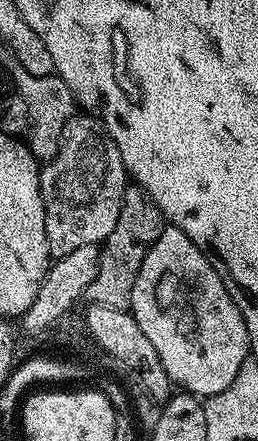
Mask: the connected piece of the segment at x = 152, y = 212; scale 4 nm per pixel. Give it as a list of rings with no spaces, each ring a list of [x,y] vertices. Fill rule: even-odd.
[[[129,185],[124,188],[122,209],[118,213],[118,225],[114,225],[114,233],[105,239],[100,247],[100,268],[98,277],[90,281],[86,296],[89,304],[101,303],[107,307],[127,308],[132,301],[134,281],[138,277],[138,269],[142,269],[142,261],[164,232],[166,220],[158,205],[145,193],[141,187]]]

